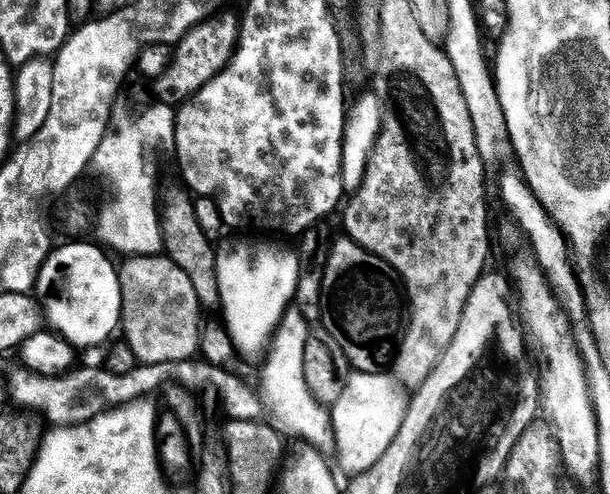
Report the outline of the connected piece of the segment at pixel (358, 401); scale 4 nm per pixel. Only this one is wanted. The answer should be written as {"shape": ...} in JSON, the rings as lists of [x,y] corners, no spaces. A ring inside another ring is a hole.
{"shape":[[[362,371],[354,373],[346,378],[344,391],[338,401],[331,404],[330,412],[332,418],[332,429],[334,430],[335,440],[337,441],[338,463],[345,471],[348,477],[355,477],[370,470],[378,464],[383,455],[388,451],[392,441],[397,437],[400,427],[398,414],[396,415],[394,407],[396,405],[393,393],[388,389],[377,391],[376,385],[380,384],[382,379],[378,375],[366,374]]]}

